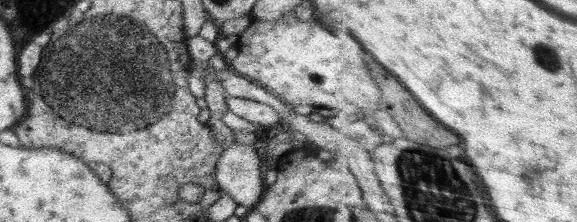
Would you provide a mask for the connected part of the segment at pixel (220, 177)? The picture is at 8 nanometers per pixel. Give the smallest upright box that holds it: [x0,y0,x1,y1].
[215,142,265,206]

